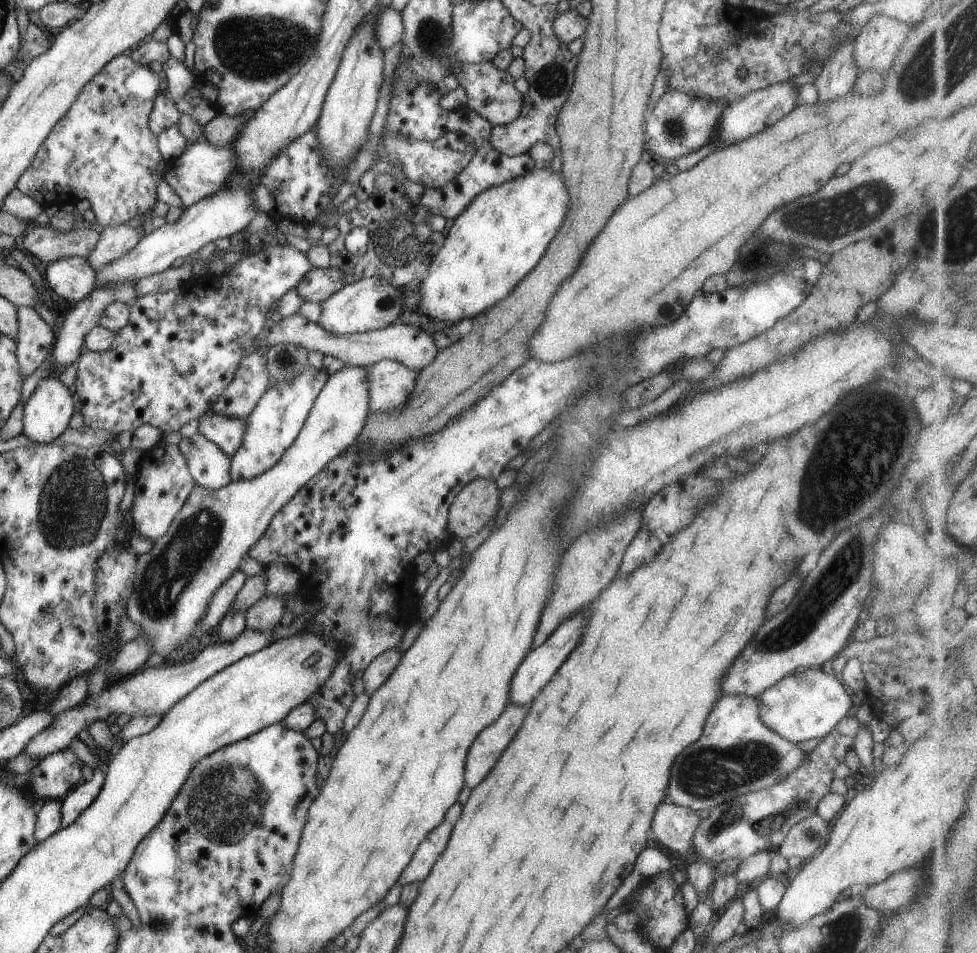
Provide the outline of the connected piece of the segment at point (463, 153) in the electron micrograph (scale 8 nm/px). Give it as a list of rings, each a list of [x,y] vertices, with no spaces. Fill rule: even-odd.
[[[385,129],[381,133],[381,137],[375,147],[376,155],[372,161],[379,157],[385,157],[393,166],[397,166],[402,170],[404,177],[412,183],[422,184],[432,189],[441,190],[443,186],[451,182],[452,178],[471,160],[471,157],[476,152],[476,146],[473,139],[468,134],[453,131],[450,135],[443,136],[435,141],[413,141],[401,133],[393,133],[391,129]]]

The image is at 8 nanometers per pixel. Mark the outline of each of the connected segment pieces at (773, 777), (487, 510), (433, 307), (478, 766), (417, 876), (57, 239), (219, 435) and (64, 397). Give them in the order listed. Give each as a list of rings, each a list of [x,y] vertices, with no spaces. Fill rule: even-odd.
[[[721,694],[701,736],[673,760],[665,800],[695,812],[709,810],[736,796],[780,783],[805,760],[806,754],[797,744],[781,738],[760,721],[755,697]]]
[[[475,479],[456,492],[446,520],[453,539],[473,536],[495,516],[500,490],[495,481]]]
[[[550,167],[536,168],[521,176],[506,180],[497,186],[487,187],[477,193],[473,200],[454,218],[444,236],[441,248],[433,255],[426,274],[420,282],[419,306],[423,314],[455,324],[465,317],[473,318],[493,302],[507,296],[509,291],[539,262],[546,246],[555,236],[568,213],[570,200],[561,178]]]
[[[507,704],[501,716],[477,734],[477,738],[473,740],[467,752],[467,762],[463,772],[465,786],[473,788],[489,774],[489,770],[493,768],[497,758],[509,744],[511,736],[515,736],[517,728],[521,726],[525,712],[527,712],[527,706]]]
[[[455,802],[447,812],[445,812],[445,818],[443,822],[437,826],[437,828],[432,828],[429,834],[423,839],[423,842],[417,846],[411,862],[403,868],[401,876],[399,876],[399,883],[401,886],[412,883],[421,882],[425,880],[425,876],[429,874],[433,862],[437,860],[437,856],[443,852],[445,844],[447,844],[447,838],[451,834],[451,828],[453,824],[457,822],[461,814],[461,804]]]
[[[49,224],[29,225],[21,240],[25,254],[36,256],[43,265],[63,257],[86,257],[96,245],[98,234],[87,225],[59,232]]]
[[[212,414],[198,419],[197,433],[216,444],[225,454],[231,456],[242,443],[246,429],[244,419],[224,417]]]
[[[56,377],[41,379],[33,392],[24,402],[22,410],[22,434],[29,440],[41,444],[51,443],[64,433],[69,418],[73,416],[73,402],[75,401],[72,387],[67,387]]]

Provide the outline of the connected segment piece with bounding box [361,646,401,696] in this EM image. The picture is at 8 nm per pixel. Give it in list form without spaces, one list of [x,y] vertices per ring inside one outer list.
[[[397,646],[388,648],[373,658],[364,668],[361,678],[364,684],[363,692],[367,692],[370,696],[374,690],[377,690],[387,680],[391,670],[399,664],[399,660],[401,660],[401,652],[397,650]]]

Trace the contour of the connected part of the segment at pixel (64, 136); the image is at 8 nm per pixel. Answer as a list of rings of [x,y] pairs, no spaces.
[[[118,54],[114,56],[85,86],[79,91],[79,94],[74,98],[73,104],[67,109],[67,112],[61,116],[59,120],[53,125],[49,134],[44,138],[44,142],[37,148],[35,158],[29,164],[27,170],[23,172],[19,179],[17,179],[16,187],[19,192],[25,196],[33,199],[39,206],[43,208],[51,205],[61,206],[61,208],[69,209],[73,203],[80,200],[88,200],[90,210],[94,214],[94,220],[97,221],[103,228],[112,227],[115,225],[123,225],[123,222],[145,214],[147,209],[153,207],[156,201],[156,180],[152,177],[152,170],[154,166],[161,161],[161,153],[157,146],[157,137],[149,130],[148,116],[152,109],[152,104],[155,95],[163,90],[163,83],[156,73],[153,73],[147,65],[135,62],[129,55]]]

